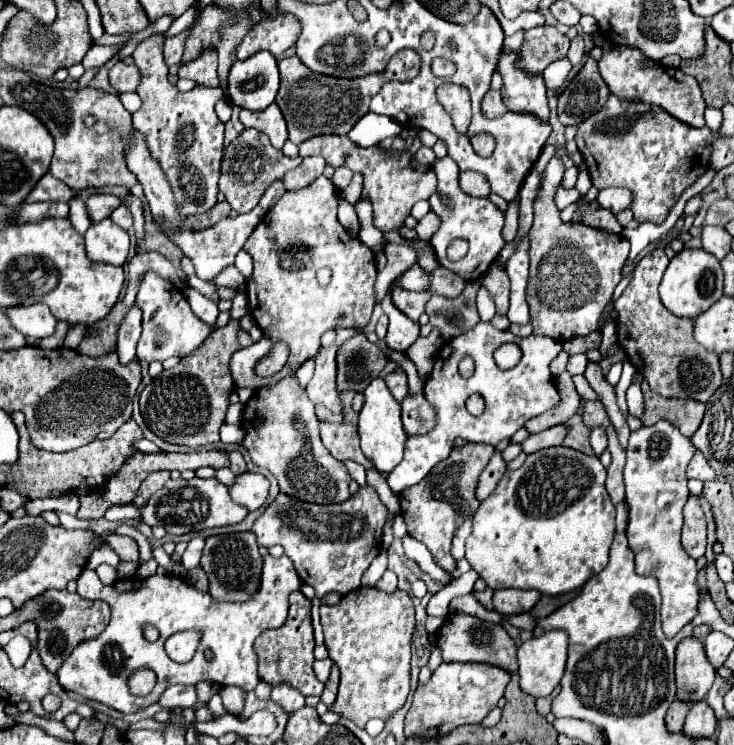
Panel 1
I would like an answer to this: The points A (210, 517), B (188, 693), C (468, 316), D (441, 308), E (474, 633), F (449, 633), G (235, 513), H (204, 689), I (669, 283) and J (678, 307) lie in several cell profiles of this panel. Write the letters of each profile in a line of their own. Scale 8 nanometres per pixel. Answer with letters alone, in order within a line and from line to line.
A G
B
C D
E F
H
I J

